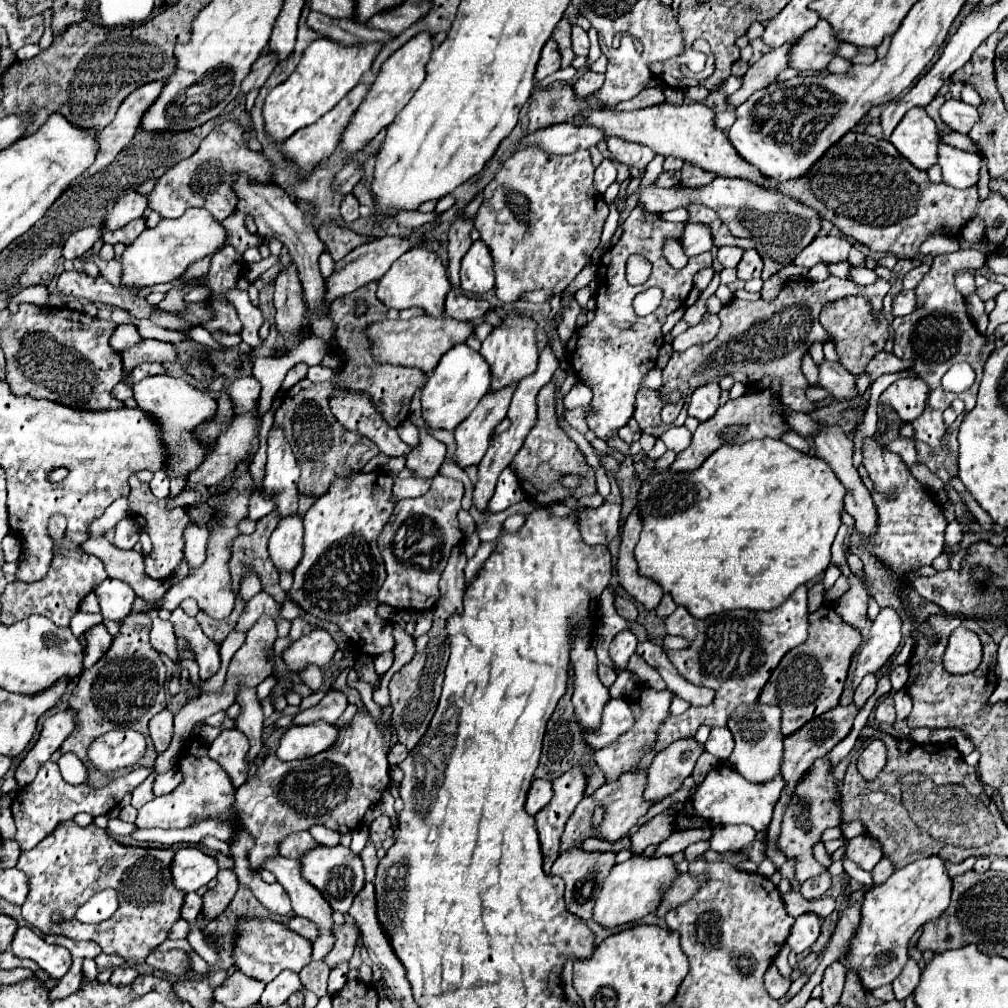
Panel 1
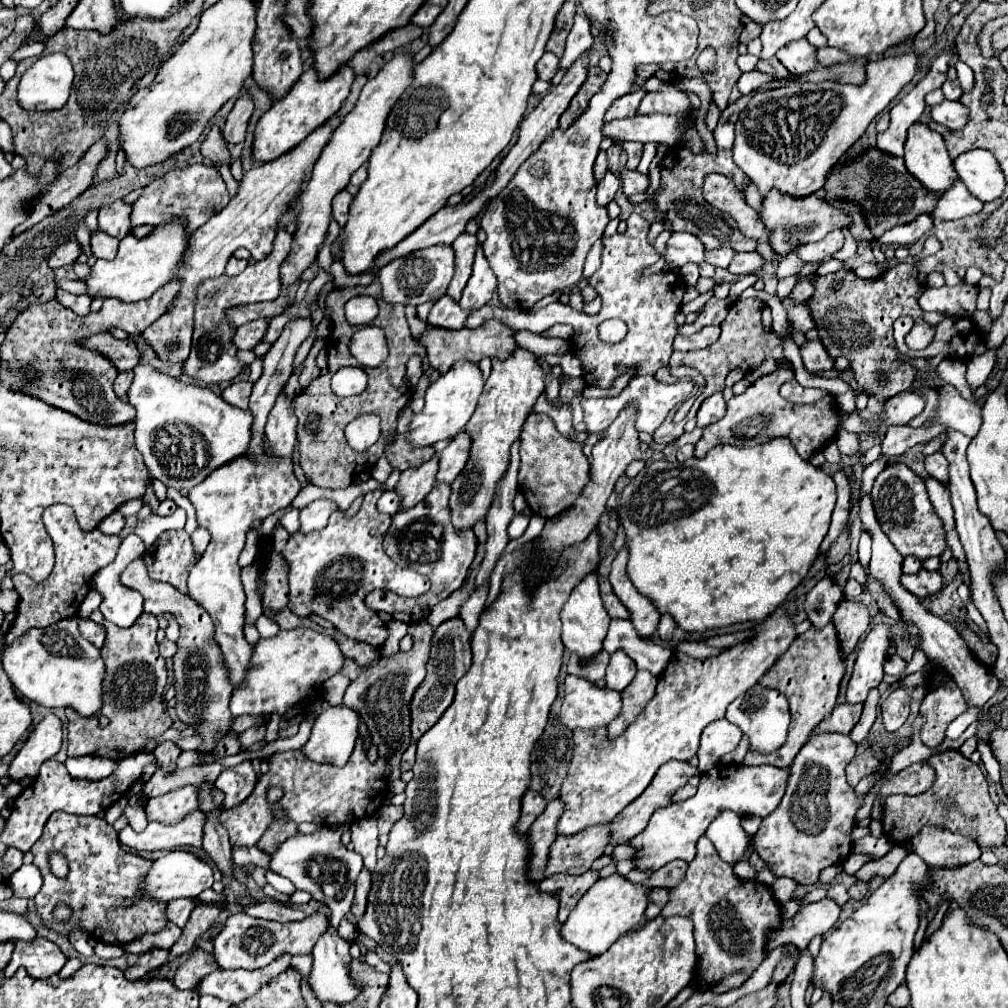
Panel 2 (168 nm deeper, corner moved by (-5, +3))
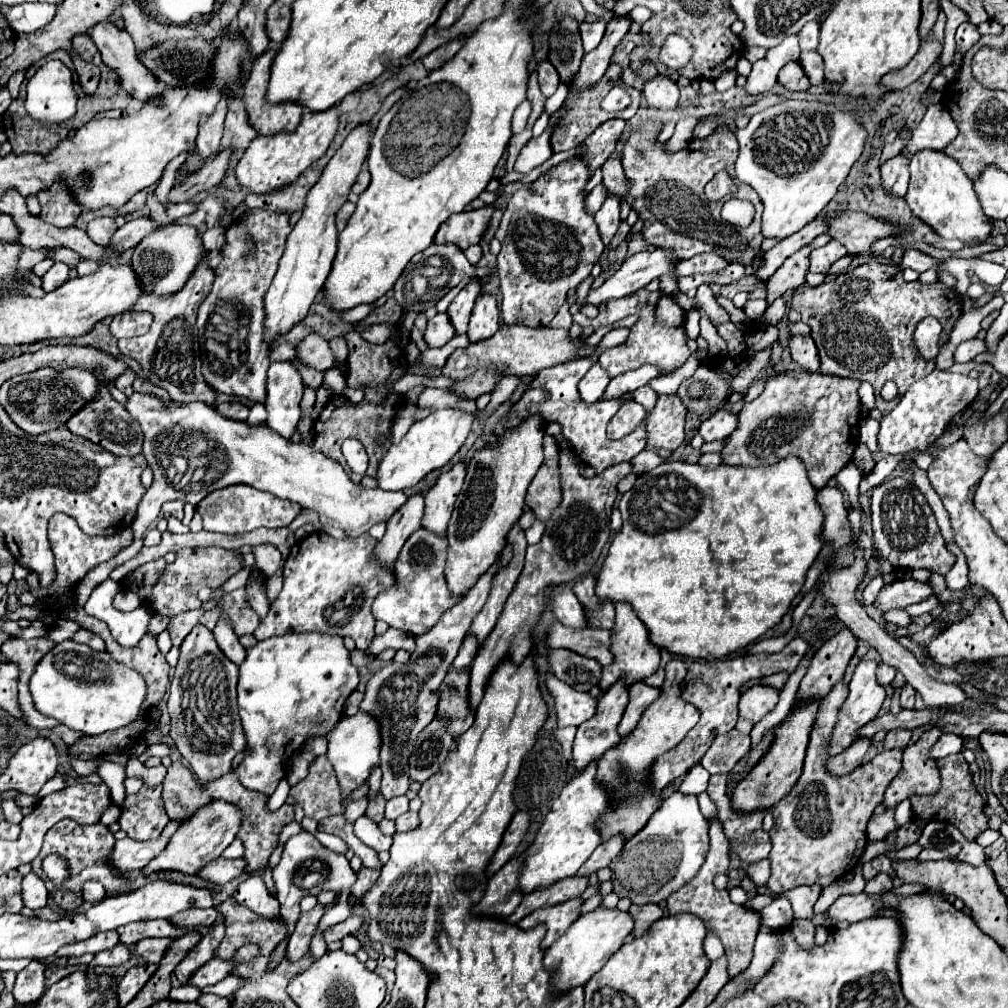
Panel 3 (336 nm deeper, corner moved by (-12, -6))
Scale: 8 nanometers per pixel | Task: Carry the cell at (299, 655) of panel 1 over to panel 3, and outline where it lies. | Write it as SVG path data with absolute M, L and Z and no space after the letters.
M302 632L302 634L282 634L268 640L258 642L256 646L246 650L246 658L240 664L238 676L238 710L240 710L240 724L246 736L246 756L234 770L238 780L244 788L270 796L278 782L284 778L284 768L288 758L302 748L308 738L322 736L326 738L328 732L342 718L344 704L348 696L356 690L360 678L358 668L350 662L350 652L344 646L344 640L330 634L318 632Z

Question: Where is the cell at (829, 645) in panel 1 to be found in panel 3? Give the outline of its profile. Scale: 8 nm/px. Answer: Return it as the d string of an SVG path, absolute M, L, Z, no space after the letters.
M810 702L810 706L796 706L788 718L776 728L776 740L774 746L768 750L768 754L748 772L748 776L736 784L730 802L736 812L750 814L756 810L768 810L776 802L780 802L796 784L802 772L802 762L806 756L806 742L810 736L810 724L814 724L814 714L818 710L818 702Z

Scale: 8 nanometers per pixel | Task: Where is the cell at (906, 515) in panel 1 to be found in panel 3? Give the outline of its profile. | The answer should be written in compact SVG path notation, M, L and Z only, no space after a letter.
M904 478L884 480L880 486L872 492L872 530L874 530L874 556L880 560L888 560L894 570L914 570L914 568L926 568L936 574L946 574L954 562L956 556L952 556L944 548L944 538L938 530L936 518L932 514L932 508L928 506L924 494L912 486Z

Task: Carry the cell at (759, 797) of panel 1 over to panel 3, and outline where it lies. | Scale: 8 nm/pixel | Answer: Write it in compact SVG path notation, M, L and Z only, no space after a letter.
M674 792L662 802L662 808L650 818L650 822L630 838L620 854L610 862L612 892L620 898L630 898L632 904L660 904L670 894L690 882L708 854L708 822L704 820L696 796Z

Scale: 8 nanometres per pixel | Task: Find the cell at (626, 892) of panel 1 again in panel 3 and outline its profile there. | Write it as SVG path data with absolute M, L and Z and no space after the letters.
M596 908L580 916L544 954L544 966L550 972L550 994L556 998L570 992L576 986L584 986L606 962L608 958L626 942L634 928L628 912Z

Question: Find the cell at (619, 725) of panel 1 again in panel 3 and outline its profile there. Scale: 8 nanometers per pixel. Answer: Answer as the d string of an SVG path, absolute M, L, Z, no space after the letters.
M546 674L546 688L554 696L554 708L558 716L558 728L566 726L580 726L582 722L590 720L596 712L598 700L592 698L588 692L578 692L568 684L560 682L554 674Z

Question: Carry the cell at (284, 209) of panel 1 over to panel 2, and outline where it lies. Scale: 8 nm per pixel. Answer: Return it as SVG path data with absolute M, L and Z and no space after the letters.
M211 129L211 131L209 131L209 135L205 137L205 141L203 141L203 145L201 145L201 153L203 153L205 157L209 157L217 169L219 169L221 165L231 167L231 153L229 153L227 145L221 141L219 129Z

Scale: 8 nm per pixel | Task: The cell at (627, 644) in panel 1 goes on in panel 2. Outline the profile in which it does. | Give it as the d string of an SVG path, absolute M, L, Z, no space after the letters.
M619 649L611 655L611 663L607 667L607 675L605 675L607 687L615 689L615 691L623 691L635 677L635 673L637 673L635 663L623 649Z

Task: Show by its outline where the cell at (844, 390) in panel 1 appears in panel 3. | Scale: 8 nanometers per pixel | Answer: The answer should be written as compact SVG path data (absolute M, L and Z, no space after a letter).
M792 336L790 338L790 356L796 364L800 364L808 372L818 372L820 362L818 362L818 350L812 340L812 336Z

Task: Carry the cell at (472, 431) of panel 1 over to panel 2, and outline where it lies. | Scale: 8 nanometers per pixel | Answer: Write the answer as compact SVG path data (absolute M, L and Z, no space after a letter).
M463 429L439 453L439 473L437 473L437 481L447 481L447 483L455 481L455 477L463 471L463 465L467 463L469 449L471 449L471 435L467 435L467 431Z

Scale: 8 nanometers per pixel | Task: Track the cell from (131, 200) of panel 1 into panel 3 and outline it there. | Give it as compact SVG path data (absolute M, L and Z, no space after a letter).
M94 218L86 226L86 232L88 232L90 240L94 240L100 246L106 246L110 242L114 230L116 230L116 226L114 226L112 218Z

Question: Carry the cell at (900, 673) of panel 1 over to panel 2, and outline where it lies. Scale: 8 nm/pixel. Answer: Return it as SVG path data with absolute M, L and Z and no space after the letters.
M891 655L891 657L887 657L887 661L885 661L885 673L887 675L901 675L905 669L907 669L907 661L903 659L903 657L899 657L899 655Z

